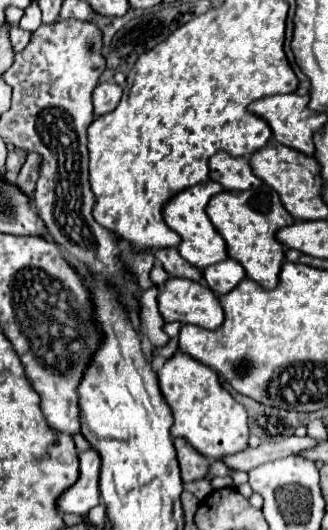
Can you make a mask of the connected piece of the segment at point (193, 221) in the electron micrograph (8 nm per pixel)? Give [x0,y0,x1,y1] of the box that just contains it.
[162,180,228,270]

